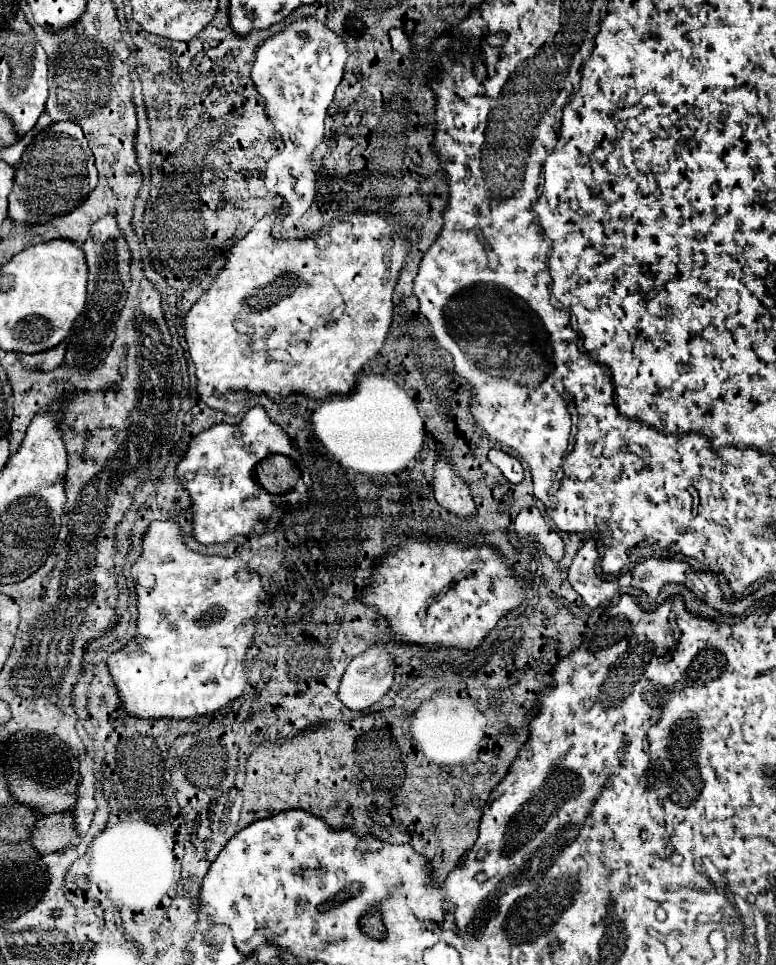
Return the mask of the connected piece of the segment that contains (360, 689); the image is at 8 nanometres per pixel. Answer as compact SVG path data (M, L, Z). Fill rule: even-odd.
M372 643L364 653L354 657L352 663L348 665L338 691L340 701L352 711L368 709L370 705L378 703L388 693L394 681L394 669L396 669L396 663L392 655L392 643Z

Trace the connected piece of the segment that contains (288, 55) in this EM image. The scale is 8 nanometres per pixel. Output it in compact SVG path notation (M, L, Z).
M298 17L294 23L290 23L286 29L270 37L258 51L256 51L256 63L252 67L252 79L256 83L258 93L266 101L266 115L270 123L274 125L276 131L282 133L282 139L286 143L286 149L278 159L268 161L266 169L266 189L278 193L280 197L286 199L288 213L282 219L282 235L286 235L292 227L294 221L300 219L310 205L314 203L316 197L316 183L318 183L318 173L312 169L312 153L316 147L324 141L324 117L334 101L334 91L342 81L344 75L344 65L348 59L348 49L346 49L346 39L338 33L331 31L324 23L318 21L316 17Z

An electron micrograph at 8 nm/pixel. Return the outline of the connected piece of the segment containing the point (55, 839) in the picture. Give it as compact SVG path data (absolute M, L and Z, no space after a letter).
M56 813L50 817L40 815L30 841L24 843L30 843L40 855L48 855L68 847L76 835L74 813Z

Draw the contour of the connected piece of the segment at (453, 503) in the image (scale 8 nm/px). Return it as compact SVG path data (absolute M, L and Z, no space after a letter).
M438 461L434 469L434 497L456 517L462 519L474 519L478 515L478 509L470 497L470 491L458 475L450 475L446 481L446 461Z

